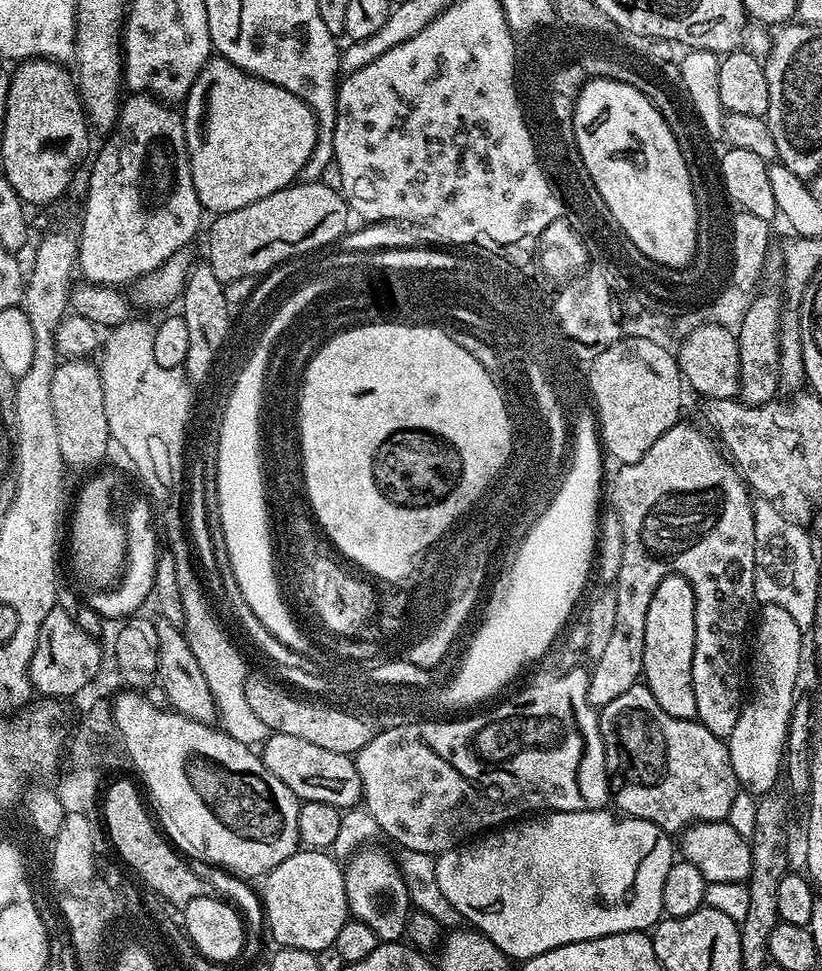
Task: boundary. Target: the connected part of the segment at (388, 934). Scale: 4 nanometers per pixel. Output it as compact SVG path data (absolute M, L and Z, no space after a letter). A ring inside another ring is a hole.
M365 846L353 854L344 868L348 910L353 920L366 922L381 942L396 942L405 935L409 915L414 905L408 897L408 887L400 872L400 865L384 852L371 852Z

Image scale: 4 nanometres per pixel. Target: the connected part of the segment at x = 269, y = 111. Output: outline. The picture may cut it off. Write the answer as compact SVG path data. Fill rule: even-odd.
M213 58L204 63L204 67L201 68L200 73L196 76L194 86L190 86L187 98L182 101L182 119L192 185L198 194L198 202L201 209L208 211L209 208L212 214L233 212L242 206L250 206L250 202L258 202L258 198L266 198L266 194L274 194L274 190L282 190L288 187L299 177L306 158L310 158L310 150L314 150L316 145L316 116L312 113L311 108L307 108L294 94L290 94L270 82L259 80L256 76L248 75L241 68L234 66L229 60L223 58Z

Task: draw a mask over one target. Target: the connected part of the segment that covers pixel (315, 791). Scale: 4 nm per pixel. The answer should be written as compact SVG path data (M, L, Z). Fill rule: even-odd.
M274 732L262 745L262 759L266 770L278 778L296 795L296 799L303 802L330 802L330 806L341 810L351 810L361 803L364 787L362 778L356 769L355 759L351 755L334 754L334 750L322 750L322 746L314 746L314 742L305 742L303 738L294 738L294 734Z

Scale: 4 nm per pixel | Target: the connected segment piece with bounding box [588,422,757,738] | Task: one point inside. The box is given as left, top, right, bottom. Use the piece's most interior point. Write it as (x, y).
(685, 511)

